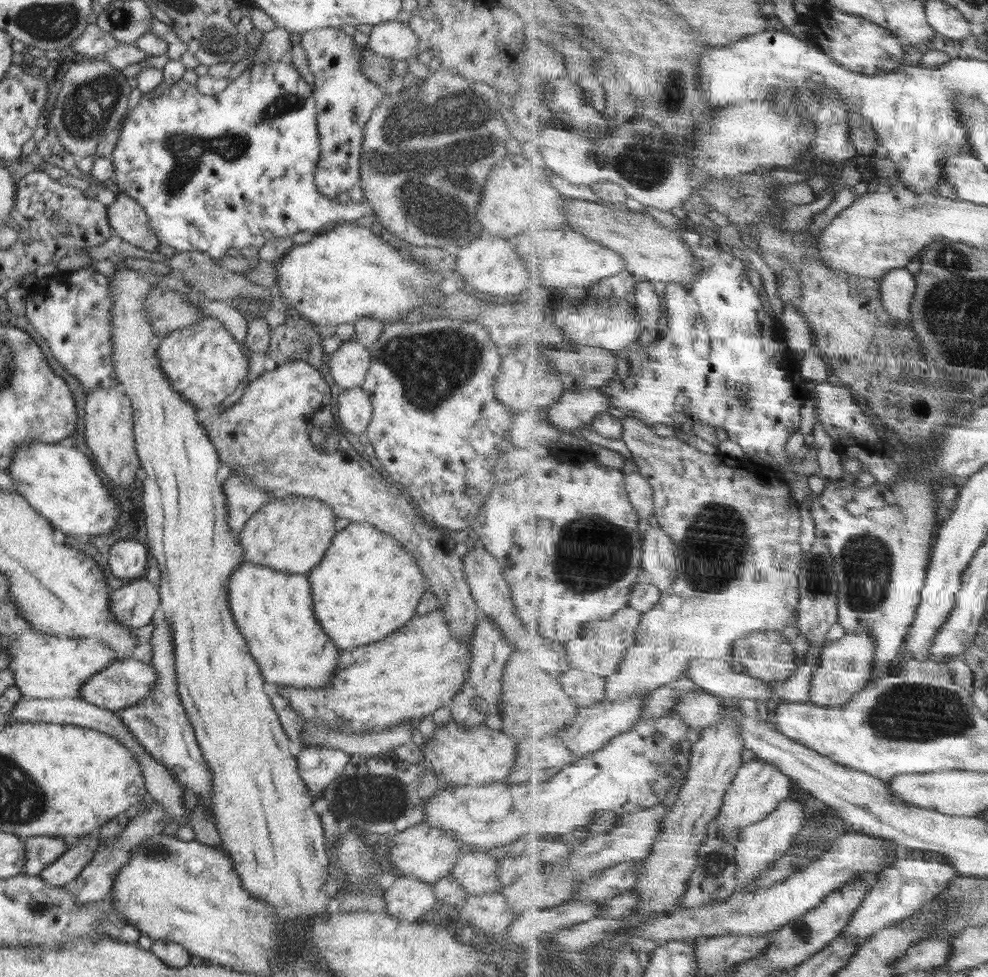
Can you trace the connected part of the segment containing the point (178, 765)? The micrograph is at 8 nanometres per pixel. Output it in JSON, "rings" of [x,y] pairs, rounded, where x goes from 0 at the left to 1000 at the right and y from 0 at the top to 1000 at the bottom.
{"rings":[[[164,635],[158,641],[153,656],[154,676],[153,681],[158,687],[159,693],[155,705],[151,711],[134,723],[128,724],[117,732],[126,740],[126,743],[139,755],[139,758],[164,782],[172,793],[182,802],[185,809],[192,807],[194,811],[202,813],[206,819],[206,824],[213,829],[216,837],[216,827],[214,824],[214,792],[211,787],[211,780],[206,778],[200,758],[197,756],[195,742],[190,737],[187,725],[183,720],[179,707],[179,692],[177,685],[176,658],[174,654],[174,644],[170,637]]]}

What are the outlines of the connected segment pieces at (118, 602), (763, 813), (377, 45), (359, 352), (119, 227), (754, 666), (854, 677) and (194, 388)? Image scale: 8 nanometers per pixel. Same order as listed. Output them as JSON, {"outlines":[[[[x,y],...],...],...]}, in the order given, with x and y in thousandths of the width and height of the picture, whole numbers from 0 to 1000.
{"outlines":[[[[148,592],[137,593],[117,604],[112,603],[110,613],[115,635],[133,645],[154,638],[156,626],[163,622],[159,600]]],[[[763,776],[751,783],[747,795],[738,807],[738,812],[734,817],[734,824],[731,831],[726,835],[726,845],[728,845],[729,858],[735,862],[741,862],[744,852],[752,852],[757,845],[767,843],[775,839],[795,819],[800,818],[802,813],[802,796],[791,791],[786,784],[774,778]]],[[[394,21],[379,26],[370,49],[397,62],[421,57],[423,39],[413,24]]],[[[362,348],[347,349],[333,363],[334,383],[342,396],[354,398],[365,396],[370,387],[371,377],[376,375],[372,356]]],[[[119,198],[113,209],[108,211],[108,226],[110,227],[112,235],[117,237],[123,246],[132,248],[134,252],[144,254],[152,258],[158,257],[161,250],[159,240],[156,240],[151,230],[151,223],[148,216],[129,199]]],[[[789,646],[759,648],[751,655],[741,659],[741,679],[745,683],[753,681],[755,688],[762,693],[769,693],[775,697],[797,697],[810,684],[806,680],[806,663],[791,651]]],[[[868,644],[854,654],[840,658],[834,665],[832,680],[824,691],[821,719],[830,723],[852,723],[858,721],[884,696],[888,657],[879,644]]],[[[205,323],[198,332],[181,336],[160,350],[161,376],[172,395],[199,420],[222,416],[251,383],[252,365],[221,327]]]]}

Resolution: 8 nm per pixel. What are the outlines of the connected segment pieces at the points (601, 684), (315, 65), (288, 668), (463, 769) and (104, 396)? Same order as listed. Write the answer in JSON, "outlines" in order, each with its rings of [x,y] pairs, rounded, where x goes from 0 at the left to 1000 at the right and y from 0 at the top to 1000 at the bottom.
{"outlines":[[[[579,684],[566,697],[587,725],[598,724],[614,716],[614,693]]],[[[329,28],[307,34],[304,46],[308,50],[313,63],[314,73],[318,77],[317,99],[320,105],[321,130],[324,143],[324,163],[318,175],[318,186],[322,197],[330,202],[340,203],[344,198],[362,190],[365,184],[364,153],[370,126],[374,123],[381,110],[390,102],[391,96],[364,74],[364,51],[360,47],[354,31],[348,29]]],[[[247,577],[239,580],[230,600],[235,633],[245,652],[249,654],[252,668],[261,679],[269,699],[298,704],[322,704],[333,701],[342,682],[342,663],[326,646],[316,622],[315,598],[311,589],[279,584],[269,579]]],[[[455,738],[448,744],[442,744],[437,756],[424,764],[429,776],[425,784],[441,791],[449,800],[462,805],[495,803],[511,800],[518,790],[523,775],[523,764],[516,752],[508,747],[499,747],[491,741],[476,744],[464,743]]],[[[120,395],[100,397],[88,403],[85,418],[87,454],[93,463],[94,474],[102,483],[105,483],[109,493],[116,499],[132,499],[142,481],[134,440],[136,427],[133,409]]]]}

